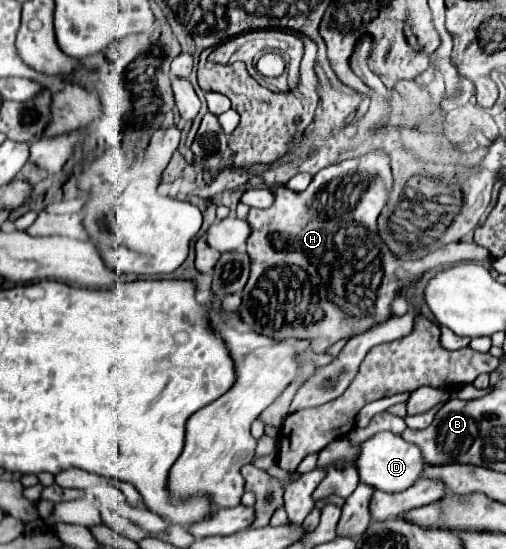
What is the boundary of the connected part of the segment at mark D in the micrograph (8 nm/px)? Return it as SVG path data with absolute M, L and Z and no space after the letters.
M383 431L371 437L369 441L361 443L357 469L359 469L361 483L367 483L379 491L395 493L395 491L405 491L413 483L417 483L417 479L421 477L421 471L425 471L425 459L421 455L421 449L415 443L405 441L401 435Z

